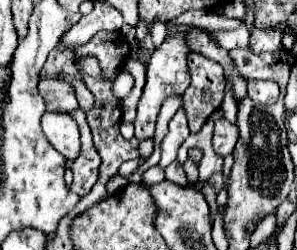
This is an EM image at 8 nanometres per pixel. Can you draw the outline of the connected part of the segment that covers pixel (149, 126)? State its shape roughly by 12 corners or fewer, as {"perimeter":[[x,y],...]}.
{"perimeter":[[170,35],[146,65],[136,139],[154,135],[168,97],[188,87],[184,37]]}

